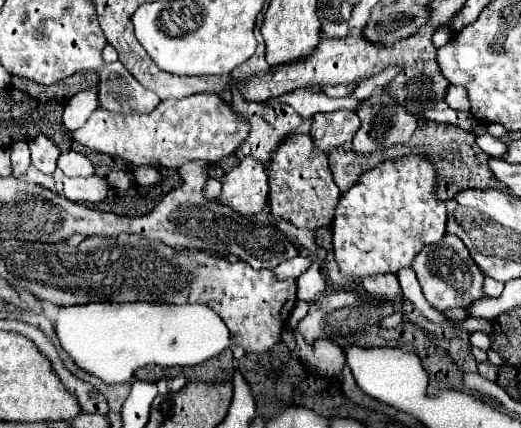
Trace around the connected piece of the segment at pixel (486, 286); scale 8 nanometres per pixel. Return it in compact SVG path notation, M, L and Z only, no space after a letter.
M484 277L484 283L482 283L482 291L484 291L488 297L500 297L502 289L504 289L504 285L502 285L502 283L498 283L498 281L490 279L490 277Z

